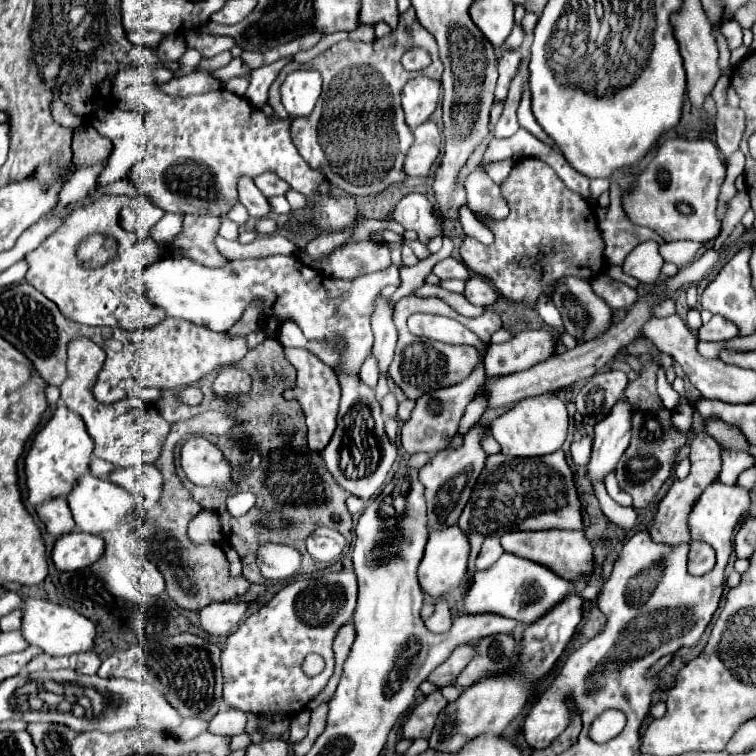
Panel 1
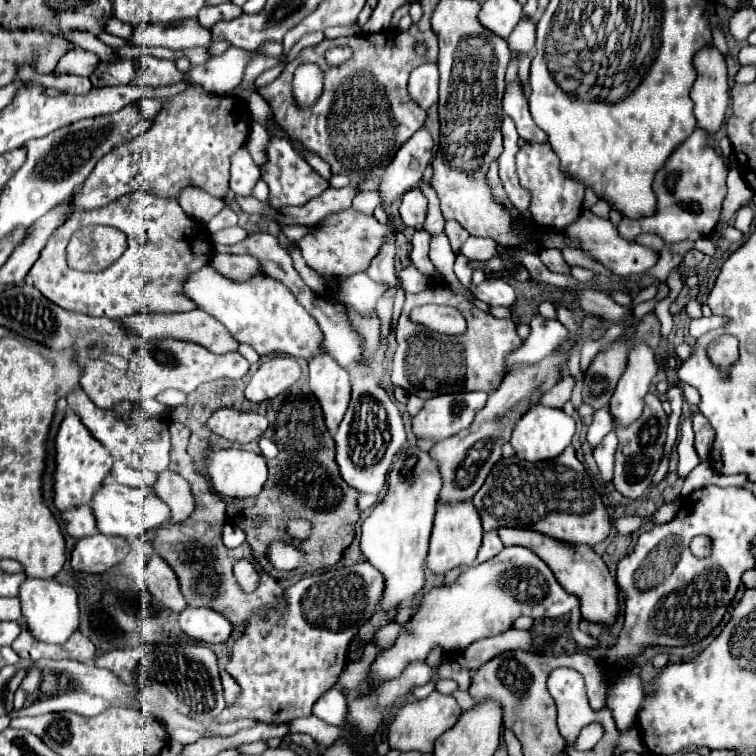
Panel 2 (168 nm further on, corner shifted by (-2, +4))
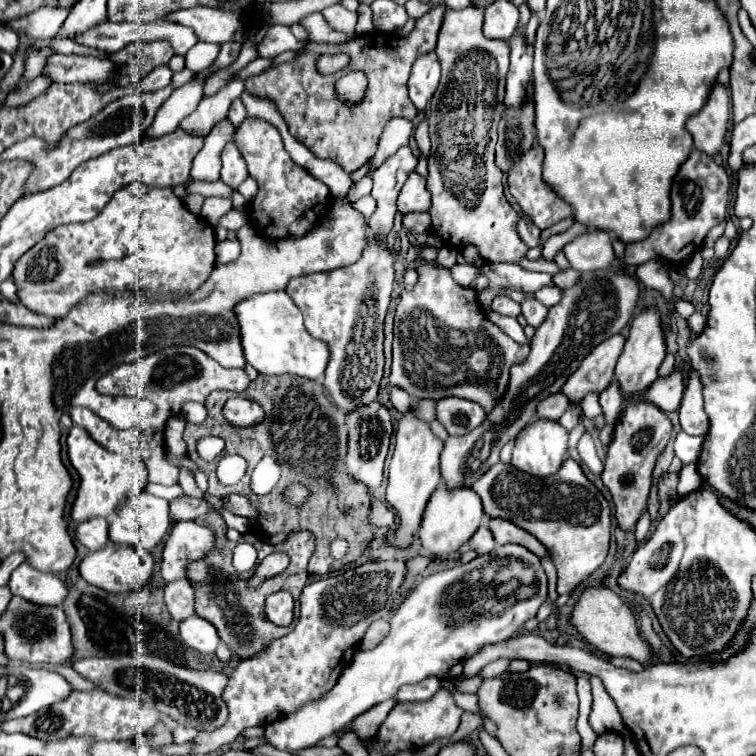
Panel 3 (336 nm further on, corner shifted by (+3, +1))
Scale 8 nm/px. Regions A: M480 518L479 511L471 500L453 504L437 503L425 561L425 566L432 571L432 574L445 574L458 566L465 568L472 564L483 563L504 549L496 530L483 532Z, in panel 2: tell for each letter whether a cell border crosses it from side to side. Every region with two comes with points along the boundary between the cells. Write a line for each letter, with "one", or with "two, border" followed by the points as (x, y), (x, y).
A: two, border (483, 532), (481, 543), (475, 556), (475, 563)

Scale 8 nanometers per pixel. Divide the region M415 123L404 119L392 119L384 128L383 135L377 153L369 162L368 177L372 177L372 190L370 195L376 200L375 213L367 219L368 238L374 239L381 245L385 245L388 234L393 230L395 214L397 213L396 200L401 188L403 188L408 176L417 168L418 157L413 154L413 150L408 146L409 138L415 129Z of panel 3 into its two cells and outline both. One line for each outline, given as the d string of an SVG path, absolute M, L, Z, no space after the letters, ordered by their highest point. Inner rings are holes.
M392 119L387 123L383 135L381 135L377 153L371 158L371 162L369 162L368 177L372 177L375 169L379 168L387 158L393 156L399 148L408 145L415 125L415 123L408 122L404 119Z
M406 145L375 169L370 195L376 200L376 209L367 219L368 238L381 245L386 244L387 235L393 230L399 192L417 165L418 157Z

